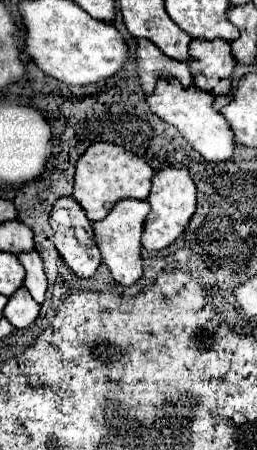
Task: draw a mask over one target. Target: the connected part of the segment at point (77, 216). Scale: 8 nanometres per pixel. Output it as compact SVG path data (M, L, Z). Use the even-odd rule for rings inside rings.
M65 196L65 198L59 198L55 204L53 204L53 210L51 210L51 228L53 228L53 246L57 248L57 252L61 254L61 258L65 260L65 264L81 278L89 278L95 274L97 266L101 264L101 254L99 254L99 248L95 244L95 234L93 234L93 226L91 222L87 220L83 208L75 202L75 198L71 196Z

